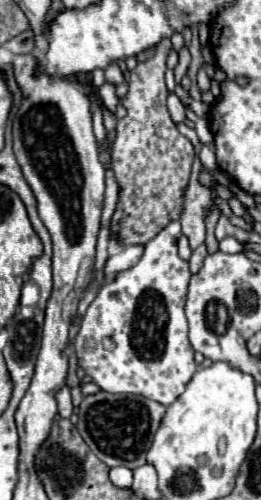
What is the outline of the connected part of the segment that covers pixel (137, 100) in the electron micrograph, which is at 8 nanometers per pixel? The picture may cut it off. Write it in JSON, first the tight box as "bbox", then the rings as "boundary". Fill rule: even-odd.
{"bbox":[110,38,194,246],"boundary":[[[162,38],[156,54],[146,62],[138,62],[136,68],[130,70],[130,88],[122,98],[128,114],[118,120],[112,148],[112,168],[120,186],[120,196],[110,228],[112,234],[118,234],[118,240],[124,246],[146,244],[168,222],[180,218],[182,194],[190,178],[194,148],[190,140],[178,132],[166,108],[168,88],[164,84],[164,70],[170,48],[170,40]]]}

